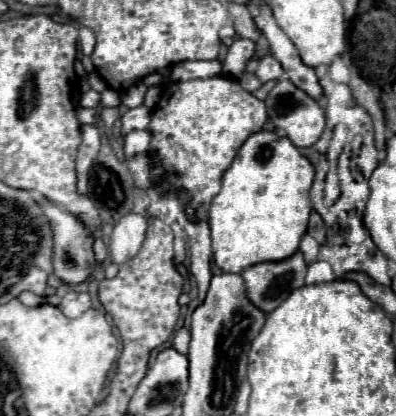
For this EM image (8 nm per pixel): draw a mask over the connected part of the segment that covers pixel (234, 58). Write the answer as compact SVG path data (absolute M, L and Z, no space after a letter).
M235 40L223 60L223 74L239 78L245 72L245 64L251 60L255 52L255 42L253 40Z

